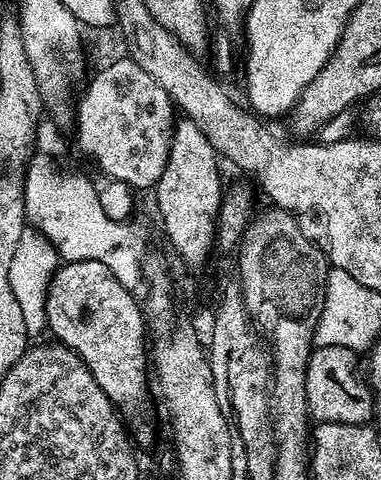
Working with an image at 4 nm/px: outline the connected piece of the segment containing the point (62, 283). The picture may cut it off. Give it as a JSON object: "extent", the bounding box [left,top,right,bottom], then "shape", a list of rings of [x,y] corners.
{"extent":[46,261,150,418],"shape":[[[68,261],[59,264],[50,281],[46,296],[46,329],[54,332],[53,340],[67,345],[72,352],[92,371],[92,377],[108,395],[108,399],[123,418],[142,417],[150,401],[150,389],[146,386],[146,365],[148,369],[148,326],[143,306],[134,298],[135,294],[104,267],[95,261]]]}

